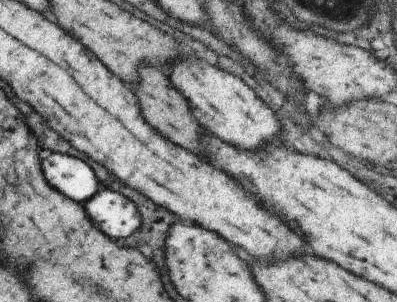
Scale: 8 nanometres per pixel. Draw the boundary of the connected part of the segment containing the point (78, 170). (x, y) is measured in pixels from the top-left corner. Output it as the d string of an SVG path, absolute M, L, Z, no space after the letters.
M67 153L49 154L41 162L41 170L51 188L78 203L90 199L101 187L91 168L85 162L67 156Z

